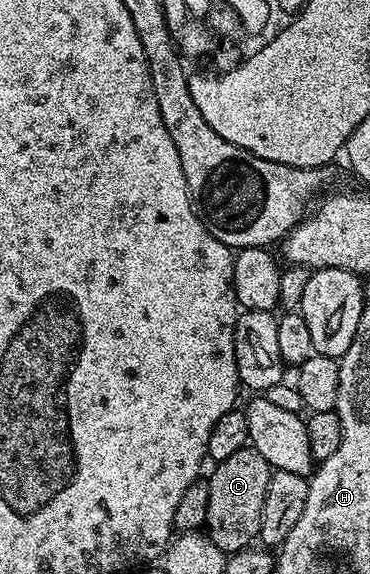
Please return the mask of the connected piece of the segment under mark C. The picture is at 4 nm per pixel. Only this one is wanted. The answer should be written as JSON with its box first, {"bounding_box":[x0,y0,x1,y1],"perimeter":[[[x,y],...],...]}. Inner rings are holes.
{"bounding_box":[204,448,272,556],"perimeter":[[[252,448],[235,452],[228,460],[217,463],[208,475],[208,516],[204,527],[212,544],[229,556],[247,549],[260,532],[260,512],[264,508],[264,492],[268,492],[268,480],[272,467]]]}

